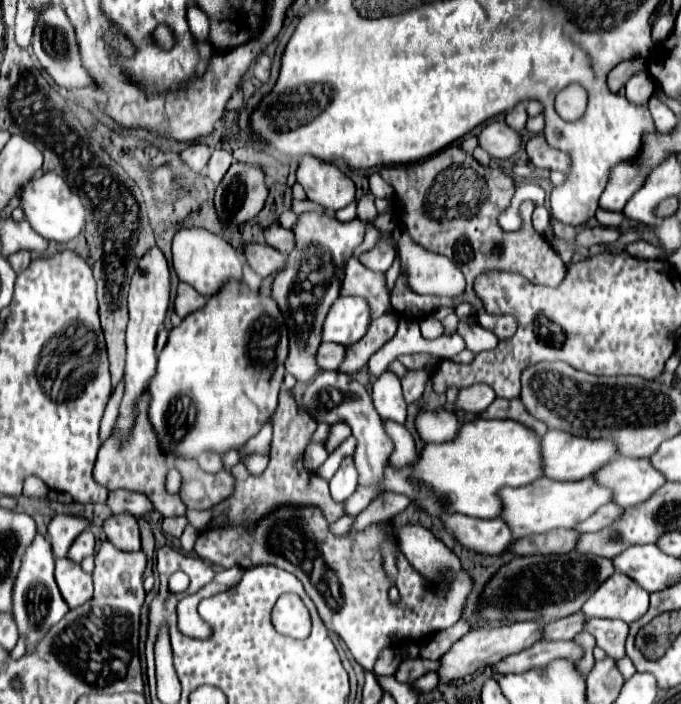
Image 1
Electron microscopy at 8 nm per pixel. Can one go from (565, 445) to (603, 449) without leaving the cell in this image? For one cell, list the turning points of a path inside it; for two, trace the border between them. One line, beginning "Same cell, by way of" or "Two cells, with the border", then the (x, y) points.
Same cell, by way of (573, 460)

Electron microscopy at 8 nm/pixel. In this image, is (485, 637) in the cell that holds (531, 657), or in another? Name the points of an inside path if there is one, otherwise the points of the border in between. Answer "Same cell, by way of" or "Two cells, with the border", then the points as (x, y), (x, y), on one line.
Two cells, with the border (489, 669), (498, 660), (503, 660), (506, 656), (516, 652), (524, 651), (524, 648), (532, 647), (532, 644), (536, 644), (541, 639)

